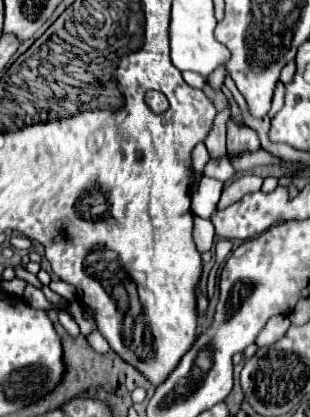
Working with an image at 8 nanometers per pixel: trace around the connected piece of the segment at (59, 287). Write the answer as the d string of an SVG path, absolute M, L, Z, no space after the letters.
M52 280L49 284L49 287L52 291L59 294L63 298L73 301L76 299L76 290L75 288L61 280Z

